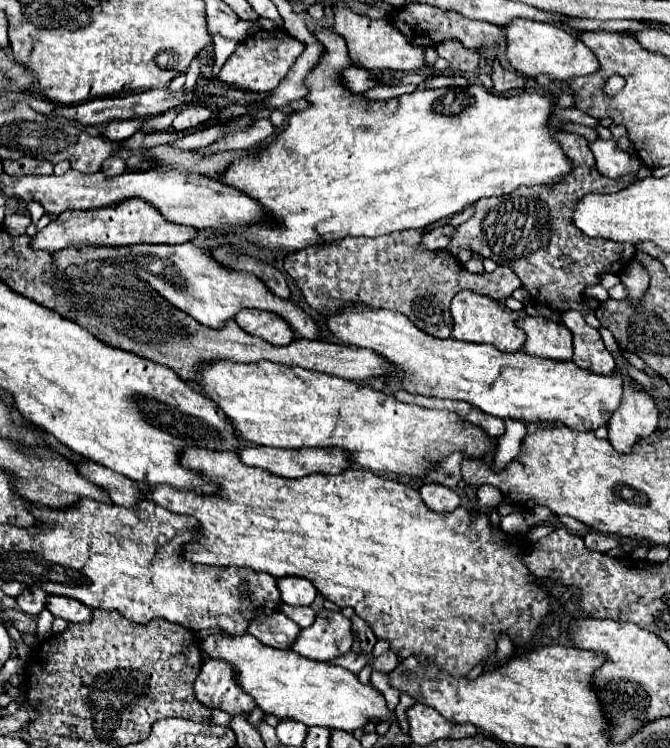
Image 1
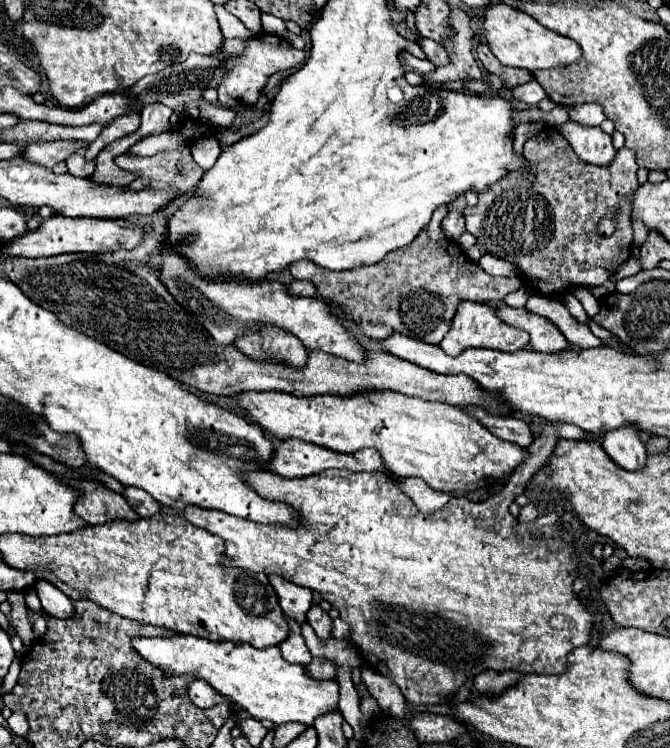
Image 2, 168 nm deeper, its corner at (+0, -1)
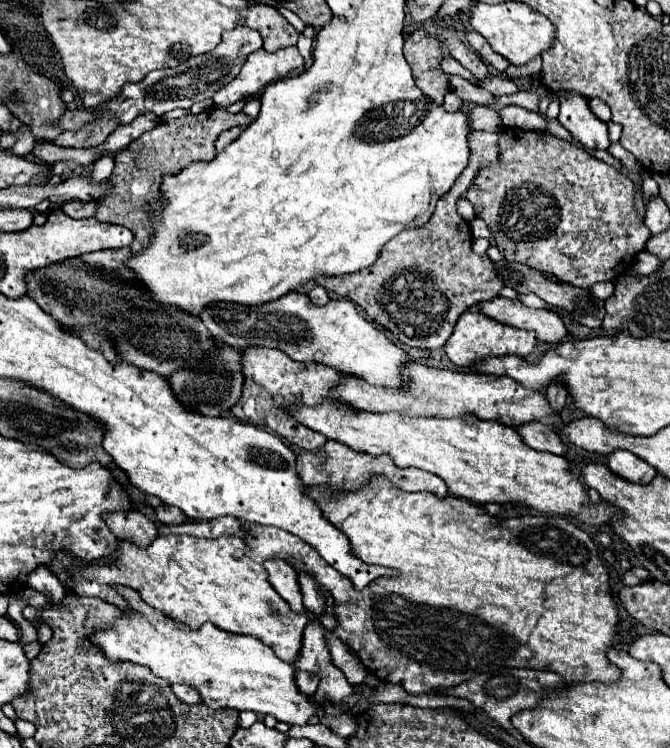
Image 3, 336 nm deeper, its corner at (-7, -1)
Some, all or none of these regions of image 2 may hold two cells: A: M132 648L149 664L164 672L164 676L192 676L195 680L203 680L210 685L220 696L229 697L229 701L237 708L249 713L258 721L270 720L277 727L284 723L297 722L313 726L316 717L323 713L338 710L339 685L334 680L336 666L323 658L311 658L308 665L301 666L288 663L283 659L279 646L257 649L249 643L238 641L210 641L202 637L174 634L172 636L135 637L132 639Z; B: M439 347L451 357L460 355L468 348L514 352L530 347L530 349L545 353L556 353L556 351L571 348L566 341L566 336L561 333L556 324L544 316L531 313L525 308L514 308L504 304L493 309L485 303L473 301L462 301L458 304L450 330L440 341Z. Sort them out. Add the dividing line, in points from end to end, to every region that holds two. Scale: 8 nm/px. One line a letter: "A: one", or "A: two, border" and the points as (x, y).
A: two, border (305, 666), (304, 671), (311, 678), (332, 680)
B: two, border (495, 309), (495, 314), (507, 324), (521, 328), (529, 336), (529, 346)

